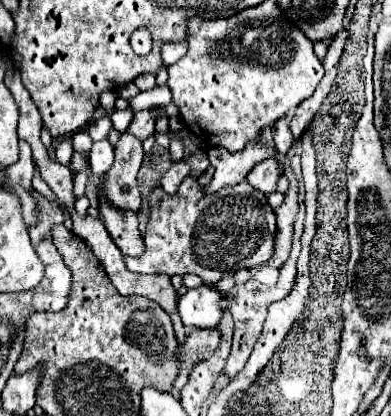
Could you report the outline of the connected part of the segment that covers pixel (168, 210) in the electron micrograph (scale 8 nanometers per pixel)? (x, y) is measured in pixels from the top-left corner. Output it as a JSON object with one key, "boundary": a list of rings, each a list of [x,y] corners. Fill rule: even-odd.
{"boundary":[[[186,177],[174,195],[168,195],[162,187],[150,193],[150,217],[144,233],[146,251],[142,257],[126,257],[126,265],[134,273],[166,273],[166,275],[198,275],[204,283],[218,283],[222,277],[240,269],[264,265],[274,255],[276,239],[276,215],[268,205],[268,199],[258,189],[252,189],[248,181],[232,187],[222,187],[216,193],[204,193],[204,187],[194,177]]]}

